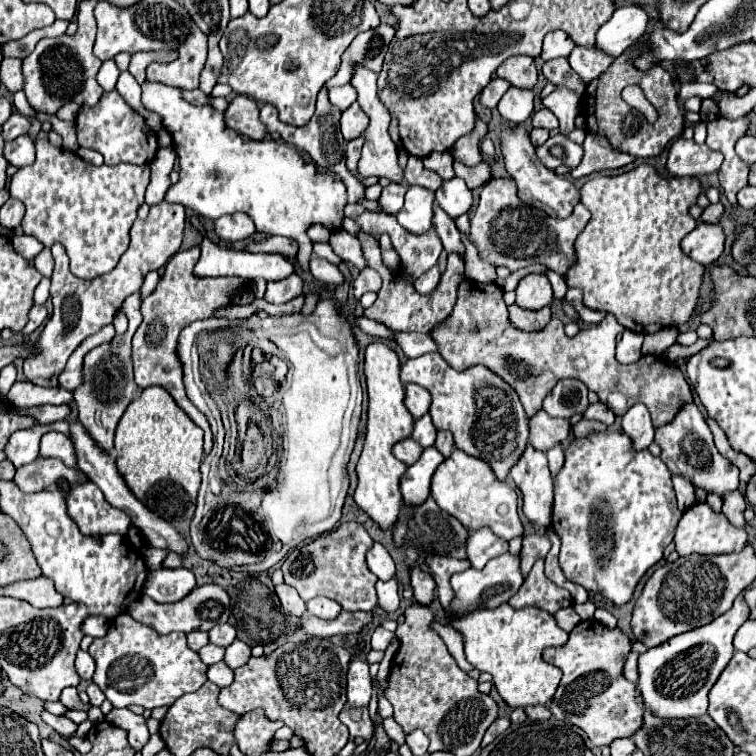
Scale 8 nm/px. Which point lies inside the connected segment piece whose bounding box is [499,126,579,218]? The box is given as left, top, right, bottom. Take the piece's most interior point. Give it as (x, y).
(540, 187)

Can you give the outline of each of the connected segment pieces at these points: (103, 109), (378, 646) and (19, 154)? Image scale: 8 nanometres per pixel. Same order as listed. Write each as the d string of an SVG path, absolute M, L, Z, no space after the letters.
M117 90L103 92L103 98L95 106L83 106L79 110L77 140L79 146L101 152L107 166L117 166L121 162L149 164L159 148L157 134L145 126L143 118L123 100L123 96Z
M377 626L377 630L371 636L371 648L373 650L385 650L393 640L393 632L385 630L383 626Z
M19 136L5 144L5 158L9 164L23 168L35 162L35 144L29 136Z

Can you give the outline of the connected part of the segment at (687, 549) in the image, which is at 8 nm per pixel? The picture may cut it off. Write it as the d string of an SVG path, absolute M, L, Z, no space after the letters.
M695 502L691 508L685 510L683 518L679 520L677 532L675 532L675 546L679 556L687 554L731 554L743 550L747 544L747 532L745 528L733 526L723 512L713 512L711 506Z

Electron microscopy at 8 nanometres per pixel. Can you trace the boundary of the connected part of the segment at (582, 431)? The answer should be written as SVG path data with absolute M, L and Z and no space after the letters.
M579 420L575 426L573 426L573 436L575 438L583 438L583 436L589 436L591 432L603 432L607 430L607 426L603 426L603 422L591 422L591 420Z

